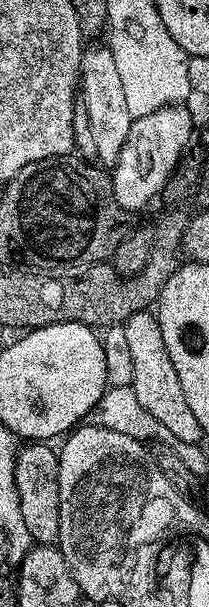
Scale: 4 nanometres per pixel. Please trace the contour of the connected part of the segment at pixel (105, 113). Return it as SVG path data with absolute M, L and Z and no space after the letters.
M100 43L84 50L80 65L79 95L82 108L83 105L85 107L92 141L90 144L96 160L98 164L113 169L120 157L121 147L130 142L131 124L134 124L135 119L131 115L131 109L126 106L125 91L121 88L121 79L118 78L110 46Z

